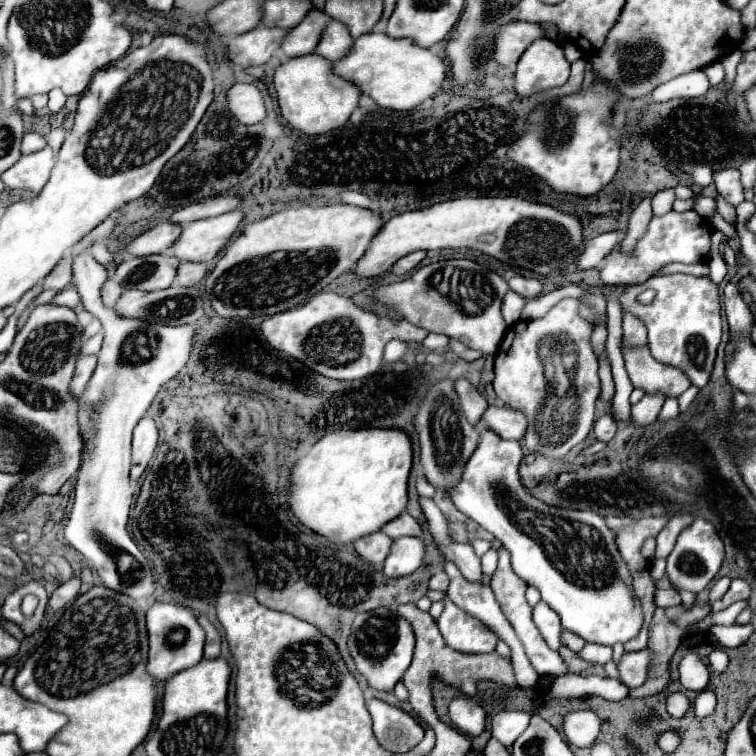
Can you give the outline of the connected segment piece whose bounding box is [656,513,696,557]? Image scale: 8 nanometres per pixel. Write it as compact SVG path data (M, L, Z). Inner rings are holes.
M680 513L674 519L670 519L668 525L656 537L656 541L658 541L656 557L668 557L672 547L674 547L674 543L676 543L676 539L678 539L678 535L680 535L680 531L686 529L688 525L692 525L694 519L696 519L694 513Z

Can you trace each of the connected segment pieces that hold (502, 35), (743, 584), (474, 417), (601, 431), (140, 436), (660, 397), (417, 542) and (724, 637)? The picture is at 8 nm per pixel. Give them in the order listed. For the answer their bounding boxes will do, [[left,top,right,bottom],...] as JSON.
[[494,23,544,67],[710,577,752,613],[454,379,488,427],[594,415,616,441],[130,417,158,481],[632,391,666,425],[384,537,424,577],[709,623,754,647]]

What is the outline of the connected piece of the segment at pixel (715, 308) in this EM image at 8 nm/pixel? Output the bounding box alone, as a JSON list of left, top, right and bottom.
[618,273,722,387]

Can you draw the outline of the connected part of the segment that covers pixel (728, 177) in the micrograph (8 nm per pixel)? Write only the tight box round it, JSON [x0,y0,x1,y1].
[714,169,744,205]

